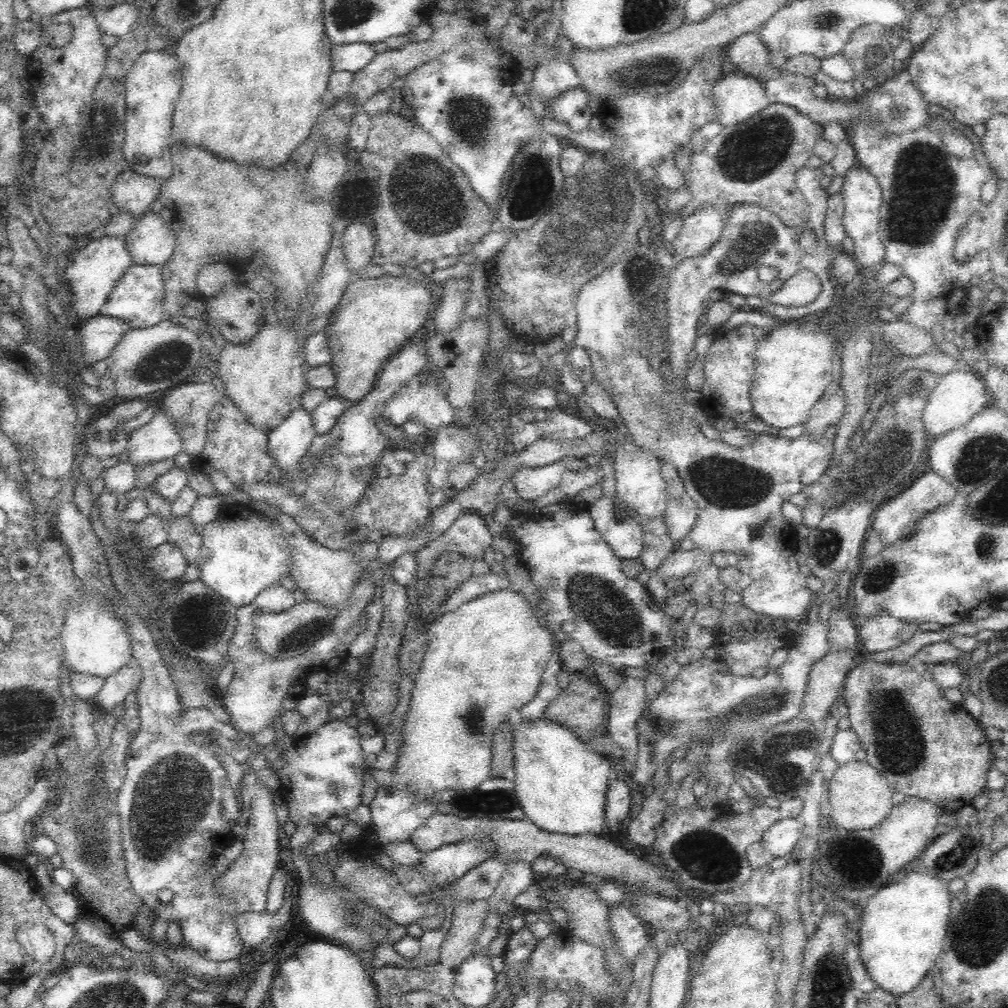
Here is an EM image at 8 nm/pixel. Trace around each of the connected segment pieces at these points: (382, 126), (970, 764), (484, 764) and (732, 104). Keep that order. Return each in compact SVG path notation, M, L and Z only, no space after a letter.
M380 112L372 116L372 128L360 160L366 174L378 182L380 198L372 214L376 248L372 264L398 264L420 268L442 256L474 252L482 236L496 228L496 208L488 208L472 190L464 170L440 148L438 140L416 122L400 114Z
M918 660L910 662L858 662L844 684L844 706L848 706L850 726L860 738L860 748L866 750L868 764L874 766L888 782L894 794L906 794L938 806L942 814L956 814L972 806L988 784L988 772L994 768L992 744L984 726L972 718L962 704L952 704L932 678L932 666Z
M500 590L478 596L460 608L440 614L426 626L428 652L414 680L410 708L402 726L400 760L392 770L370 768L376 784L388 790L408 792L418 804L434 804L434 796L442 792L478 792L492 778L492 744L494 732L504 724L512 710L520 710L534 700L542 686L542 674L558 646L556 634L542 624L540 614L518 592Z
M738 72L726 74L714 86L714 104L716 104L716 120L726 126L734 128L752 116L764 112L772 102L766 98L764 82L742 76Z

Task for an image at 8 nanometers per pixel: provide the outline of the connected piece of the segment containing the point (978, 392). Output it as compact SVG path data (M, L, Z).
M976 370L972 372L948 372L946 376L940 378L938 386L932 390L930 400L924 408L924 428L930 436L944 436L948 432L954 432L958 428L964 428L964 424L968 424L974 416L978 416L978 412L984 412L984 408L990 406L990 396L986 392L984 386L984 378L982 374L978 374Z

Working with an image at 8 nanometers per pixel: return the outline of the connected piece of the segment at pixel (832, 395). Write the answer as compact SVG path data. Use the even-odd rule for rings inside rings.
M834 380L830 384L830 388L826 390L826 394L812 408L812 412L810 412L810 416L808 416L806 424L804 424L804 434L808 434L810 438L818 440L828 428L838 426L838 422L842 420L844 412L846 412L844 390Z

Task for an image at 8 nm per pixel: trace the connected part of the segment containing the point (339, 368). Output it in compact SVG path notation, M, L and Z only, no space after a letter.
M406 276L356 278L348 284L340 304L332 310L328 330L328 346L332 352L332 370L336 376L336 390L342 400L358 402L374 388L376 370L388 362L400 348L414 340L424 324L434 314L436 306L428 282L416 282Z

